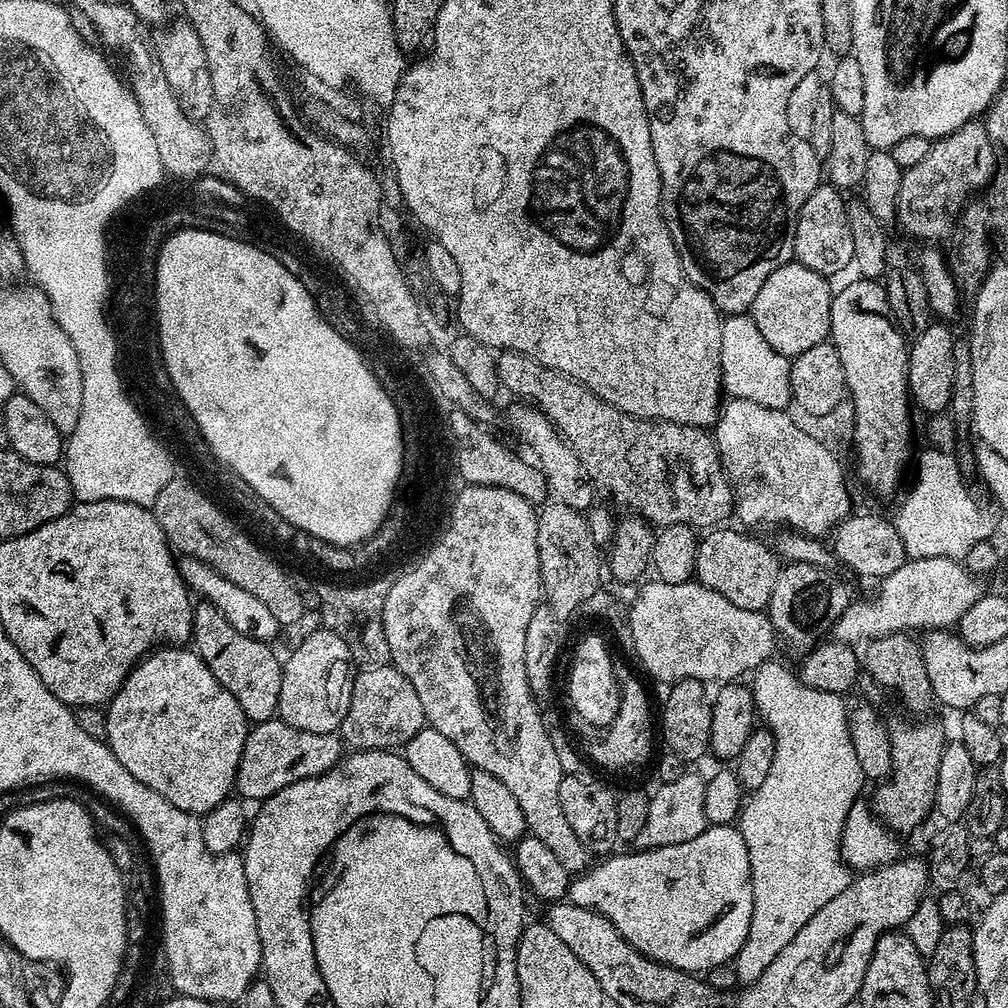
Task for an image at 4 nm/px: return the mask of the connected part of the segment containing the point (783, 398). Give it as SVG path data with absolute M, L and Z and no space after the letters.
M728 314L721 319L720 325L722 326L720 383L723 391L733 400L758 402L758 406L787 409L793 403L790 386L791 359L778 354L778 350L774 350L774 346L770 346L770 342L762 338L751 315Z

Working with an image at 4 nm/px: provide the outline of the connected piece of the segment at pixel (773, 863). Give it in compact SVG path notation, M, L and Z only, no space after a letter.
M773 658L762 662L750 676L759 719L771 732L776 745L770 774L766 774L762 786L747 797L748 805L746 800L738 812L738 827L750 854L754 902L750 934L746 934L746 942L734 961L737 981L744 986L762 978L762 970L782 954L786 942L790 942L790 938L794 938L794 934L798 934L798 930L802 930L802 926L806 926L806 922L810 922L810 918L814 918L830 898L842 894L842 890L852 883L853 873L841 856L841 840L851 806L861 799L860 787L866 784L848 729L850 712L847 707L844 709L845 697L806 686L793 669L791 672L778 660Z

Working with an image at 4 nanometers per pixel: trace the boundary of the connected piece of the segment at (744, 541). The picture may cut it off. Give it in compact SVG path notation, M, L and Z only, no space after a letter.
M718 526L701 537L695 560L695 579L715 593L722 594L734 606L763 611L773 596L773 586L782 567L779 556L762 541L728 527Z

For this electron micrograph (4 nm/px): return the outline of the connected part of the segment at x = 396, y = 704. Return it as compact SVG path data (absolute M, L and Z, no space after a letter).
M395 666L361 667L355 673L350 706L346 710L346 718L342 718L338 729L341 741L349 749L400 750L406 742L410 742L410 738L414 738L414 734L418 734L418 730L422 730L425 726L424 711L418 693Z

